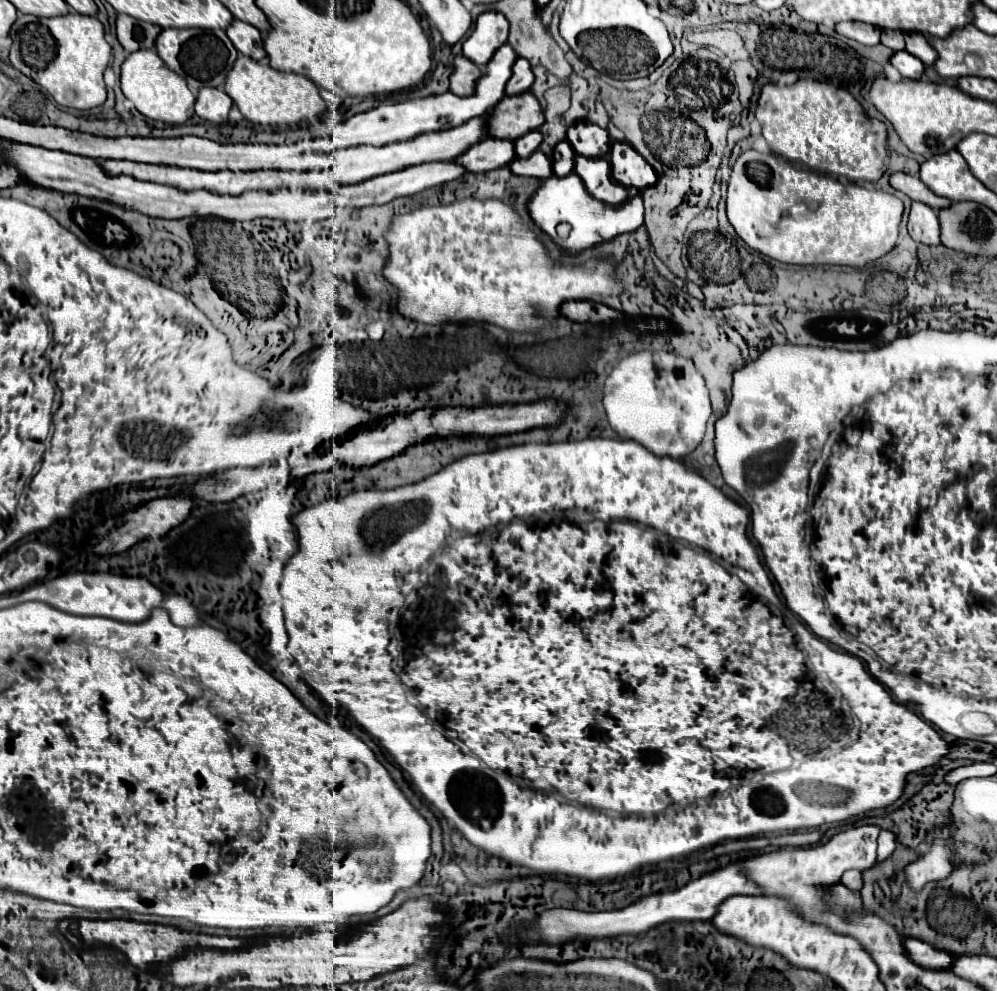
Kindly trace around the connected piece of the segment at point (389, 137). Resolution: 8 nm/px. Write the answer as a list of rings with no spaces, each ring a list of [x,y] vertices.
[[[504,44],[502,48],[496,50],[496,54],[492,56],[492,60],[486,64],[486,74],[478,80],[476,86],[476,94],[470,98],[460,98],[454,96],[452,92],[440,94],[440,96],[428,96],[428,98],[416,98],[416,100],[408,100],[402,104],[392,104],[392,106],[378,106],[370,112],[362,112],[352,116],[350,120],[336,124],[334,128],[330,128],[330,138],[334,140],[334,144],[338,148],[348,148],[348,146],[382,146],[382,144],[392,144],[392,142],[402,142],[402,140],[412,140],[420,134],[426,132],[438,132],[438,130],[448,130],[448,128],[456,128],[472,118],[478,116],[486,116],[492,110],[492,104],[496,104],[496,100],[500,100],[504,96],[504,86],[510,78],[512,72],[512,64],[516,60],[516,54],[512,52],[512,48],[508,44]]]

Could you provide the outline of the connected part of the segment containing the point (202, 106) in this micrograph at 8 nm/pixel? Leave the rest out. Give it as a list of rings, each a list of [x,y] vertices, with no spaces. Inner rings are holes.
[[[202,88],[196,98],[196,114],[208,122],[224,124],[228,120],[228,110],[232,106],[232,98],[220,88]]]

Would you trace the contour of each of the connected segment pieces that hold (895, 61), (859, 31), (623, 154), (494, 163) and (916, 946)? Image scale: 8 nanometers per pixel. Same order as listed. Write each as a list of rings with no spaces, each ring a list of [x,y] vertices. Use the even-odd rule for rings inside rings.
[[[896,52],[890,62],[904,78],[912,78],[912,80],[920,80],[924,74],[924,68],[926,68],[916,56],[912,56],[908,52]]]
[[[838,22],[836,24],[836,32],[840,32],[842,36],[848,36],[864,46],[876,46],[880,44],[880,30],[872,24],[864,24],[864,22]]]
[[[626,142],[612,144],[610,164],[614,180],[624,188],[646,190],[648,186],[654,186],[658,180],[654,168],[640,154],[636,154]]]
[[[480,140],[470,146],[464,154],[456,156],[452,162],[462,166],[466,172],[486,172],[506,166],[514,158],[512,140]]]
[[[902,938],[902,946],[908,952],[908,958],[916,964],[920,964],[922,968],[948,968],[948,964],[952,964],[952,954],[944,952],[944,950],[936,950],[934,946],[916,940],[916,938]]]

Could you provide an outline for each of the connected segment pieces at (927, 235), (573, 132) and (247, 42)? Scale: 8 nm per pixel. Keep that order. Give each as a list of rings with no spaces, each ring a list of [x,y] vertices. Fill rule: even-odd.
[[[912,202],[912,210],[908,216],[908,234],[926,246],[938,246],[940,244],[940,226],[938,226],[938,214],[930,206],[922,202]]]
[[[580,120],[568,128],[568,142],[576,154],[586,158],[604,158],[610,148],[608,132],[590,120]]]
[[[234,20],[228,26],[226,34],[240,54],[244,54],[252,60],[264,60],[266,58],[266,52],[262,48],[262,36],[254,26],[250,26],[242,20]]]

